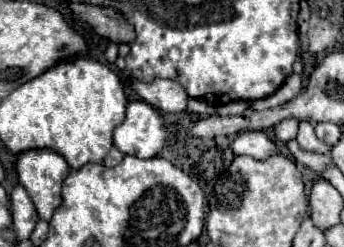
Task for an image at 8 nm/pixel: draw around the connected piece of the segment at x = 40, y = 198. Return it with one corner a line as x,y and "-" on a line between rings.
34,149
18,155
16,171
40,219
50,221
54,211
62,205
62,181
70,173
66,159
48,149

